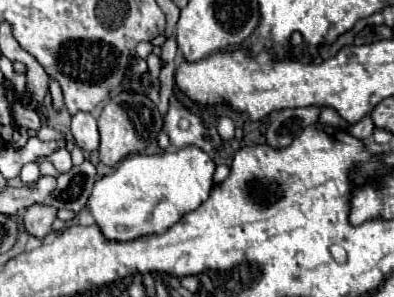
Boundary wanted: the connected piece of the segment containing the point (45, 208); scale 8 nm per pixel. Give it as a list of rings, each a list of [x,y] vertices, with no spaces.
[[[32,205],[26,209],[22,223],[26,227],[26,231],[36,237],[36,239],[44,239],[48,233],[52,233],[52,223],[56,219],[56,209],[50,205]]]

